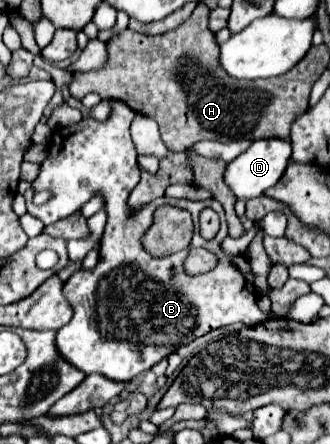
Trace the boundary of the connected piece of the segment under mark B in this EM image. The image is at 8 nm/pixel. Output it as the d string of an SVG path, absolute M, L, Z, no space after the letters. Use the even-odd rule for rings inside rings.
M112 101L114 109L112 109L112 117L108 119L108 123L96 123L96 121L88 121L82 119L76 125L64 127L64 129L56 129L52 133L52 141L48 145L50 155L48 159L40 165L40 173L38 177L32 181L32 187L24 193L26 197L26 207L28 213L38 217L44 225L56 223L60 219L66 218L71 214L80 211L82 205L98 191L102 193L104 201L106 201L106 211L108 211L108 223L100 241L100 261L92 271L76 271L66 283L64 283L64 297L70 303L70 307L74 309L72 319L56 331L56 347L58 353L76 369L80 369L86 375L92 373L100 373L112 381L132 381L134 377L146 373L154 363L158 363L160 359L164 359L166 355L170 355L172 351L176 351L178 347L190 343L192 339L218 329L218 327L226 327L232 323L244 323L244 325L258 325L264 319L268 319L266 313L262 313L256 305L258 293L254 289L254 277L250 273L250 265L248 261L240 255L240 257L226 257L220 251L220 241L228 235L226 231L226 219L224 219L224 209L220 203L216 203L214 199L208 201L180 201L180 199L156 199L148 205L144 205L140 211L136 211L134 215L128 209L128 195L130 191L138 185L140 181L140 167L136 163L136 149L134 143L130 139L130 123L134 119L134 111L124 105L122 101ZM40 191L50 191L52 197L44 203L44 205L34 205L32 197ZM160 205L174 205L180 209L190 211L192 221L194 221L194 237L190 241L190 245L178 253L172 253L168 257L150 257L148 251L142 247L142 237L148 231L148 227L152 225L152 213L156 211L156 207ZM206 207L212 207L218 215L220 215L220 231L214 239L206 241L202 239L200 231L198 231L198 213ZM194 247L204 247L208 251L212 251L218 257L218 265L202 275L188 275L184 271L184 259L186 259L186 251L194 249ZM170 269L176 269L176 275L170 275Z

